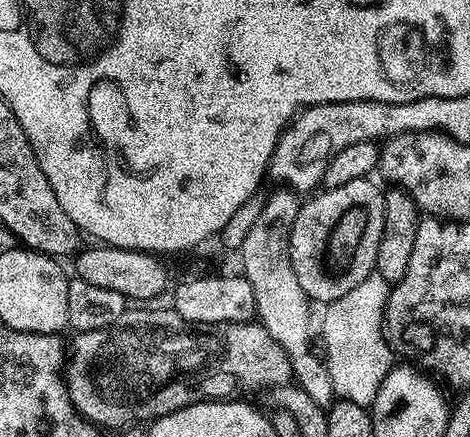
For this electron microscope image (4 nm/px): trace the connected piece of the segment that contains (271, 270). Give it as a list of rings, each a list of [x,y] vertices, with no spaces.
[[[279,189],[276,195],[266,198],[261,209],[261,217],[249,229],[249,237],[245,237],[241,248],[243,255],[243,278],[253,285],[253,297],[255,298],[255,313],[258,322],[263,328],[285,349],[285,353],[291,362],[291,373],[294,382],[317,405],[325,409],[330,407],[336,398],[333,389],[333,381],[327,372],[327,364],[317,360],[309,353],[309,343],[313,334],[311,328],[312,300],[307,298],[305,289],[301,289],[301,281],[297,281],[297,273],[293,273],[291,264],[291,228],[301,206],[298,194],[287,189]]]

